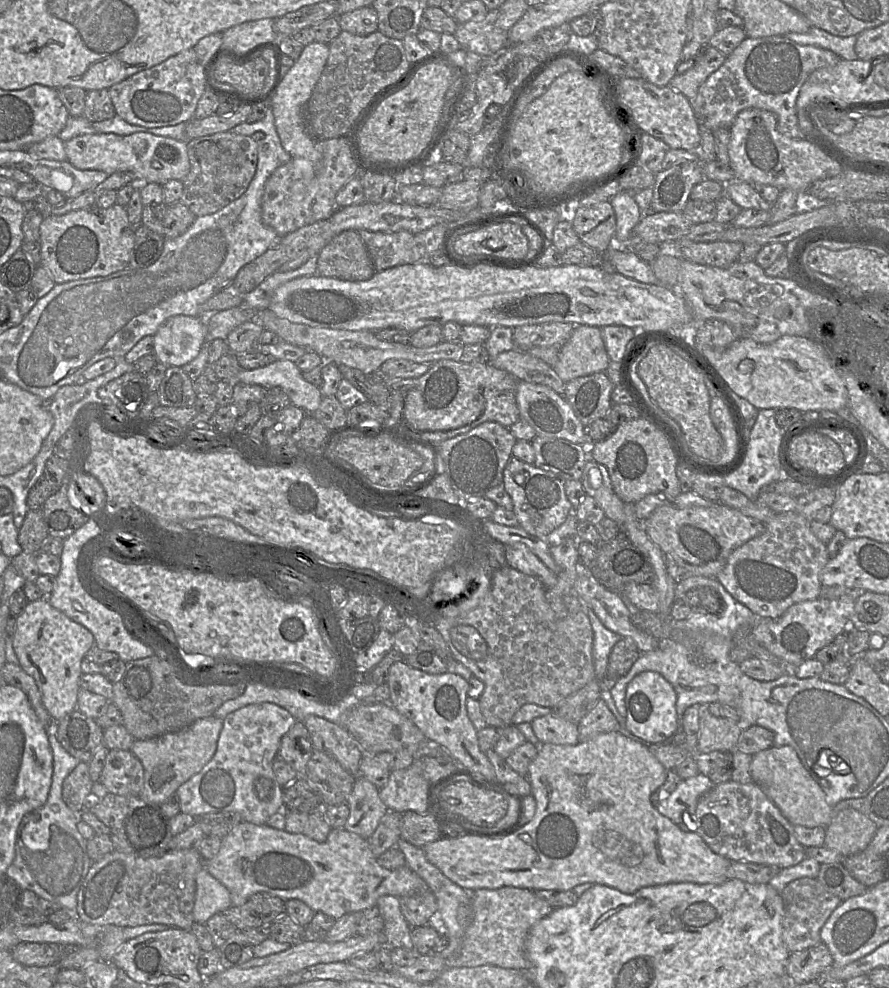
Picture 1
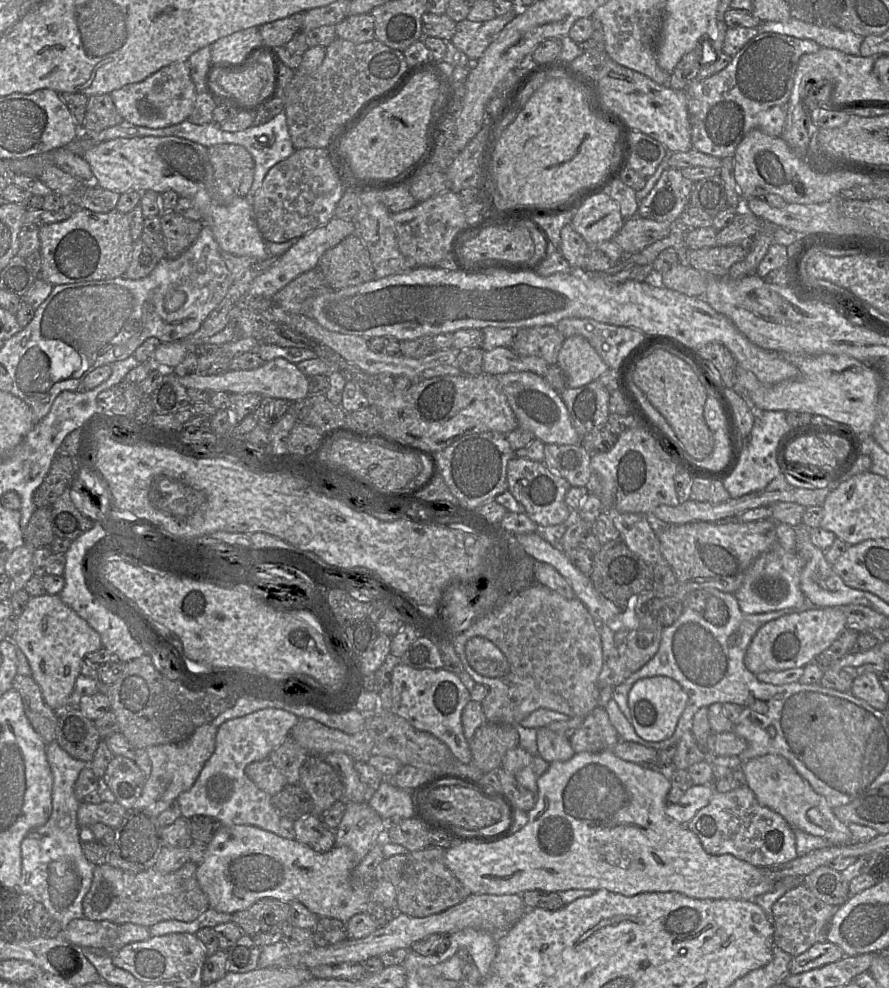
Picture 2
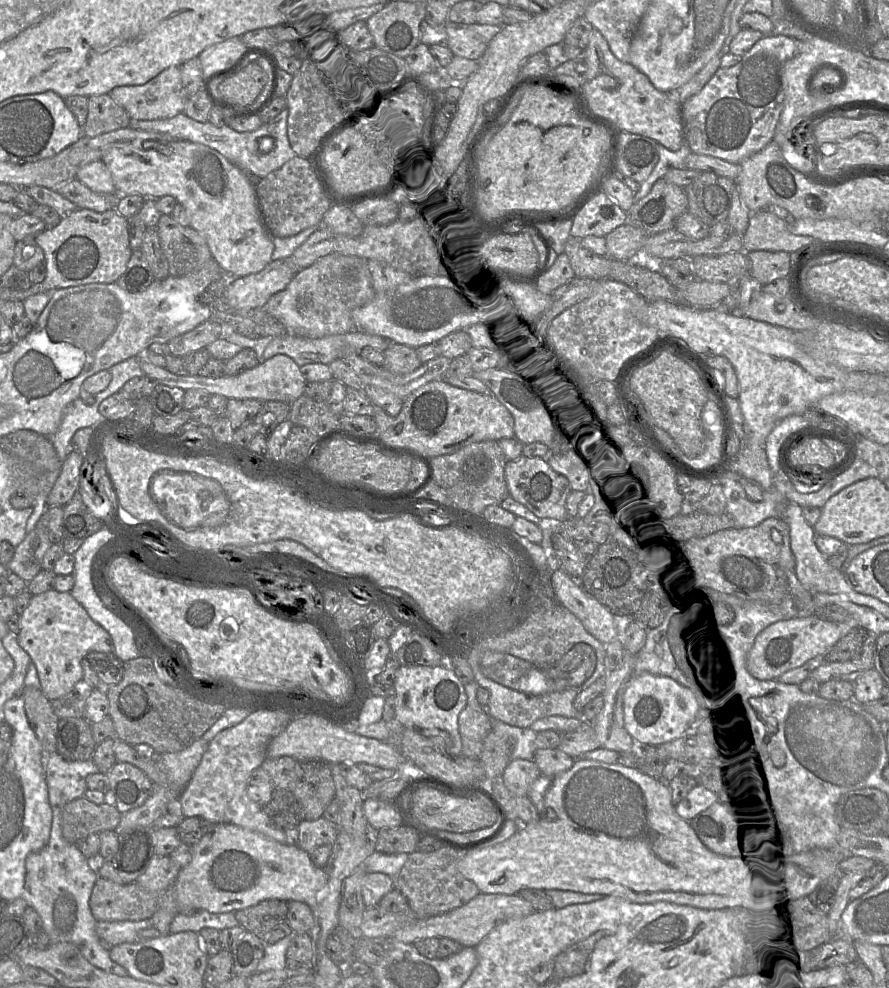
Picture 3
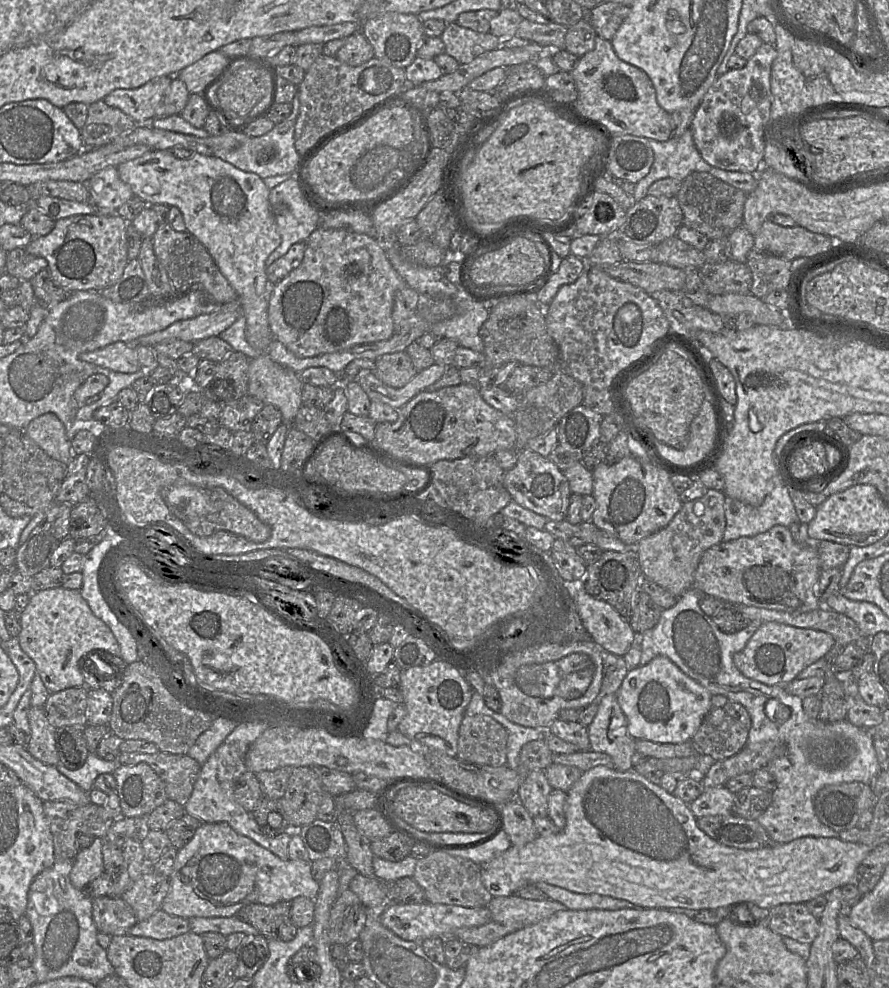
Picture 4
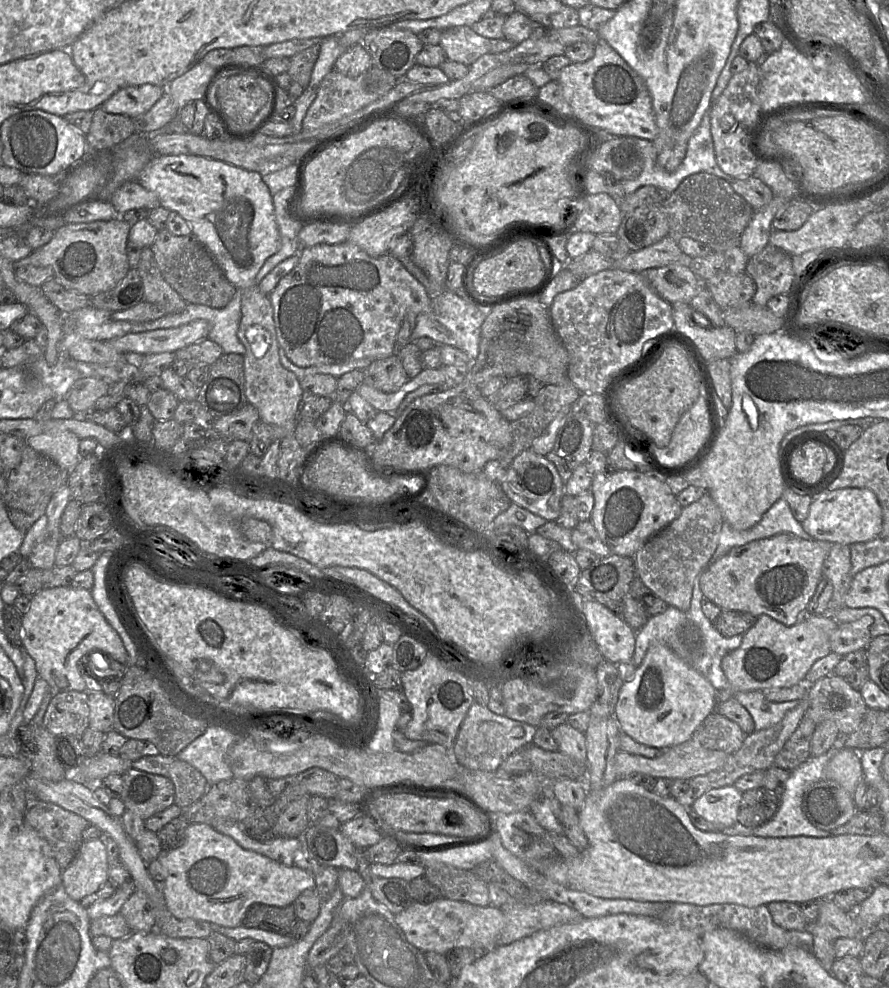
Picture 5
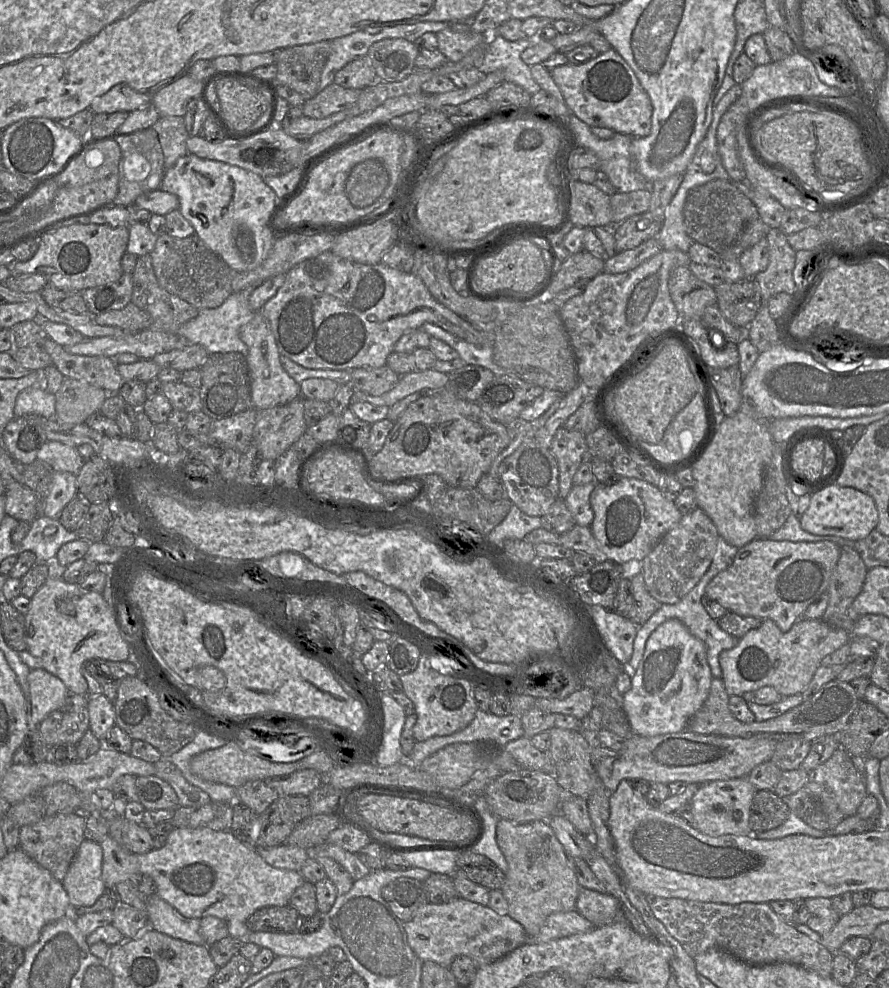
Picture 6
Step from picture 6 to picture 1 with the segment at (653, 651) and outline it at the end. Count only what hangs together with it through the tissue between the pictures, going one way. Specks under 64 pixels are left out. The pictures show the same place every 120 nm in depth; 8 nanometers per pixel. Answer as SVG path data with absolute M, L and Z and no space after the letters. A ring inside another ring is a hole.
M644 671L628 684L625 696L626 728L635 737L648 744L662 744L677 732L677 693L660 673Z

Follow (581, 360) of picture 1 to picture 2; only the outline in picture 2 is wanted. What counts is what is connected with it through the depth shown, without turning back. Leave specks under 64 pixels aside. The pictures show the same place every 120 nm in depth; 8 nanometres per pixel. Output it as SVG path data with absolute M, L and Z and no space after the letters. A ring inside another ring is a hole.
M580 335L565 338L557 363L566 376L566 386L578 388L610 371L587 339Z

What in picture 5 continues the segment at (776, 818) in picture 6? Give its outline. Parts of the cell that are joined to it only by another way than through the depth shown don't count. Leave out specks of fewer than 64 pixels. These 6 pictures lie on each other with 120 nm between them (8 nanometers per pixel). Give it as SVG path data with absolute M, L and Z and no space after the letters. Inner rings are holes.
M764 787L754 788L742 793L737 820L747 828L755 828L772 819L779 807L780 797Z

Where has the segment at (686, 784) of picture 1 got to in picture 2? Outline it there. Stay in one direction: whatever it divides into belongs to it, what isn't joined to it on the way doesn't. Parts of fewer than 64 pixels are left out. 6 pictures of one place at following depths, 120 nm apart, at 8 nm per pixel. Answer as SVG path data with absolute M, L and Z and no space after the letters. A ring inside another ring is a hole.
M693 784L678 803L668 803L666 813L681 825L690 822L696 813L707 806L716 791L712 785Z

